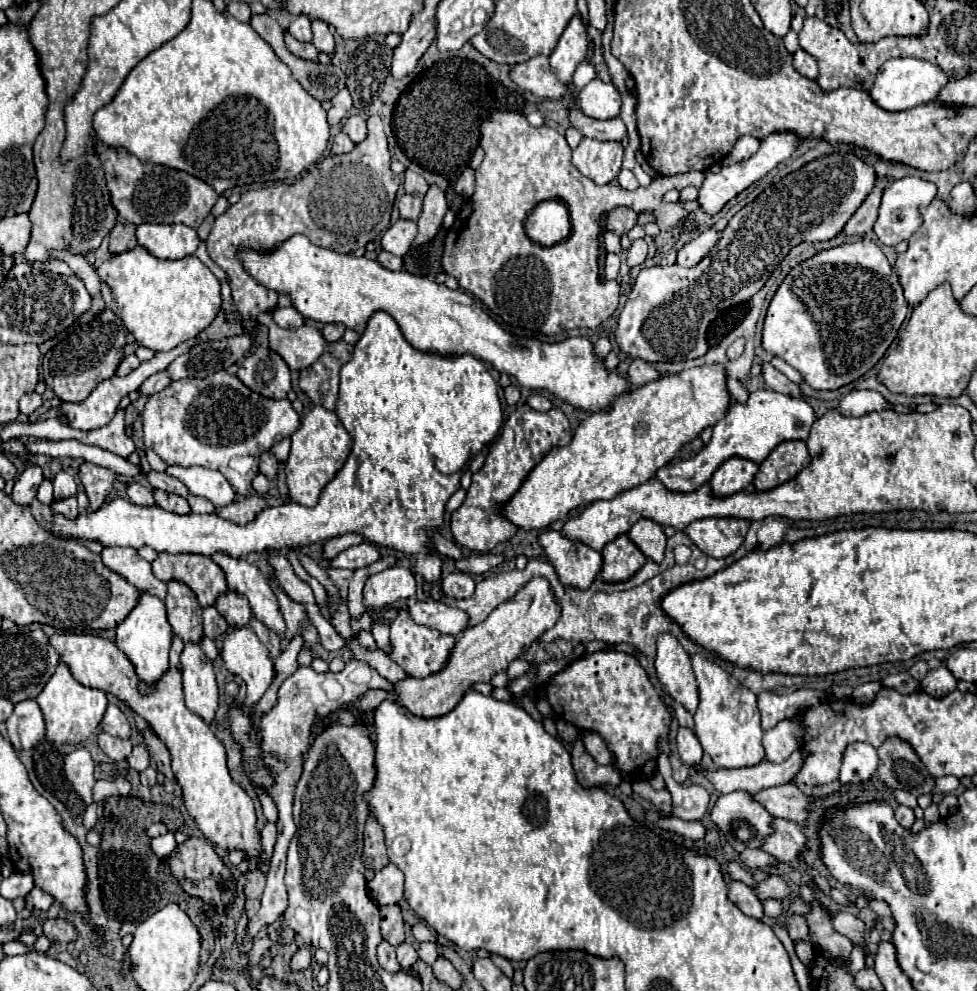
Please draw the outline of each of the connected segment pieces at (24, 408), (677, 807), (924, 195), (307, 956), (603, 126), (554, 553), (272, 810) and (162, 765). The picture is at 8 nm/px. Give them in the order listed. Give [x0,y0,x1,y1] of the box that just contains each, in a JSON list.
[[19,392,43,416],[658,754,710,820],[874,176,936,246],[292,948,312,970],[570,110,626,142],[538,530,602,590],[254,788,278,824],[144,734,176,780]]

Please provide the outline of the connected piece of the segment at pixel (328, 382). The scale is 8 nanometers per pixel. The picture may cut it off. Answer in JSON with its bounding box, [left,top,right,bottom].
[300,340,352,410]

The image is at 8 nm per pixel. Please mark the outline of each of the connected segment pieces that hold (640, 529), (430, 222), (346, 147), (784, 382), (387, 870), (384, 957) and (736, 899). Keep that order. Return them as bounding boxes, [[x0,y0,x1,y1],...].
[[628,520,666,564],[414,186,448,246],[332,132,354,154],[762,364,800,398],[368,864,404,904],[378,940,400,972],[728,882,764,920]]

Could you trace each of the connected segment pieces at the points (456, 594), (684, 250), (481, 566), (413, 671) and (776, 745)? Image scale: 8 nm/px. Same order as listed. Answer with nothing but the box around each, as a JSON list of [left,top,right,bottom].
[[442,572,476,598],[676,228,720,266],[454,552,504,574],[390,610,454,678],[764,720,802,764]]

